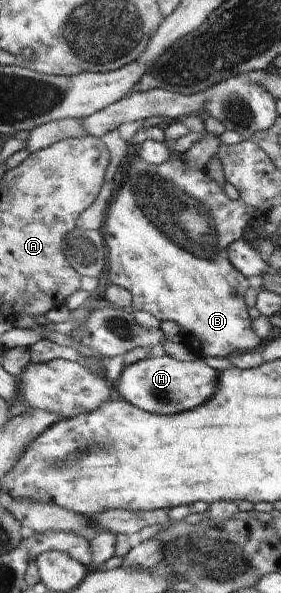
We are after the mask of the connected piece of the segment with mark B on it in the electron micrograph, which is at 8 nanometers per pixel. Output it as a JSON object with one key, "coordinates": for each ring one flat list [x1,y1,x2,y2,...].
{"coordinates":[[139,157,132,158,128,165,124,168,124,173,120,174,121,181,124,182,123,187,115,191,115,199,111,199,106,212,105,235,103,235,104,243,108,249,109,263,107,264,108,282,116,284,118,287,124,288,132,298,132,305,128,307,131,311,145,311,159,321,173,321,179,324,182,333,179,334,185,345,189,346,194,353,201,359,207,357,225,357,234,352,252,352,259,350,265,341,255,333,252,327,252,319,249,316,248,306,245,303,245,295,254,282,245,278,235,267,229,262,228,248,231,243,243,238,243,231,247,227,252,218,250,210,247,209,245,203,241,199,232,201,225,195,224,189,219,187,208,175,206,169,191,170,188,165,185,166,179,158,170,159,162,165,150,165]]}

